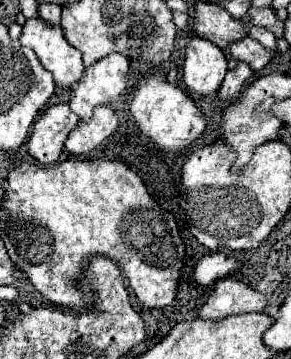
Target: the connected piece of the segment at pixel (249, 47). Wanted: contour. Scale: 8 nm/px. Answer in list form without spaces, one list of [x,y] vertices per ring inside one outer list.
[[[250,36],[248,38],[242,38],[240,42],[232,42],[232,54],[230,54],[234,60],[240,60],[240,62],[246,62],[252,70],[262,70],[270,58],[272,58],[272,52],[268,52],[266,48],[262,48],[256,40],[252,40]]]

